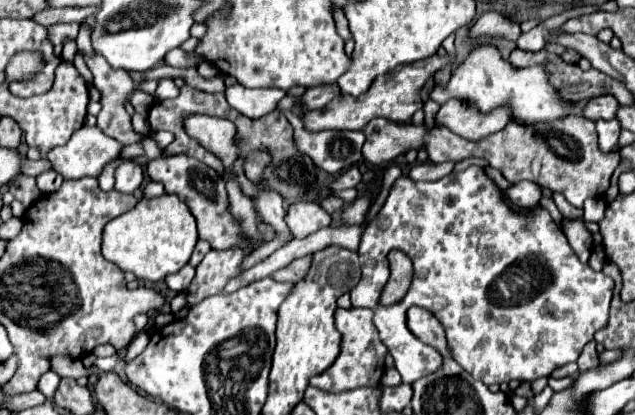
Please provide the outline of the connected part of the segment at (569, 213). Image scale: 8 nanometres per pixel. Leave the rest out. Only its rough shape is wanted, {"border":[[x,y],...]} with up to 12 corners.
{"border":[[554,195],[554,203],[568,221],[582,219],[582,209],[572,207],[564,195]]}

